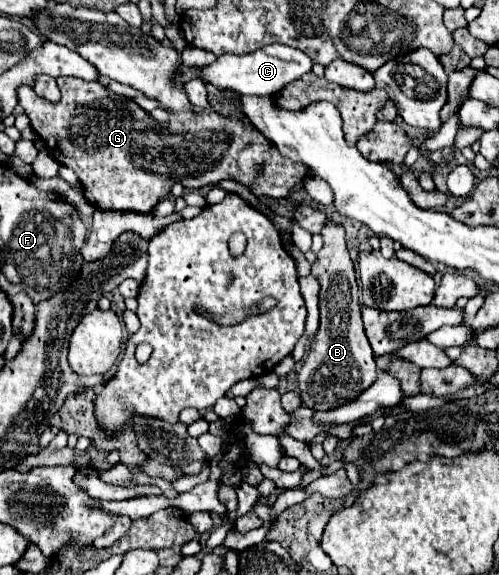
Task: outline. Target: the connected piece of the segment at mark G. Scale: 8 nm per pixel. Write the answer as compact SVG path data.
M62 79L58 85L62 89L62 99L56 105L44 101L26 85L18 89L20 105L30 117L30 127L44 141L52 159L64 167L70 167L80 177L84 197L90 205L102 211L150 213L158 201L168 197L174 183L182 183L184 189L200 189L206 185L216 185L220 179L234 179L246 185L254 197L285 198L294 185L308 175L306 165L282 157L278 149L274 149L274 143L266 141L266 137L262 137L262 133L246 121L230 119L206 109L206 113L172 113L166 123L158 123L134 101L110 91L98 81L88 83L78 79Z

